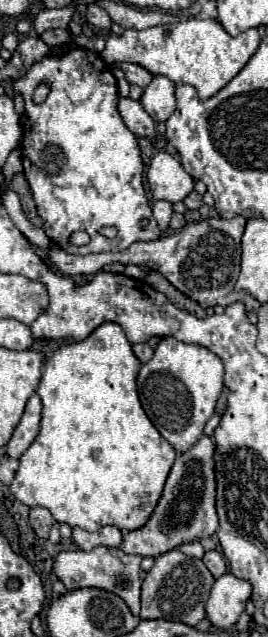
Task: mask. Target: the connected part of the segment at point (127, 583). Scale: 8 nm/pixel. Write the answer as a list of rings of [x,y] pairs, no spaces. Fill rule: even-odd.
[[[98,546],[92,552],[76,550],[76,552],[60,552],[60,554],[56,554],[56,558],[52,562],[52,572],[66,586],[66,590],[76,590],[76,588],[102,588],[102,590],[108,590],[108,592],[118,594],[130,606],[130,610],[138,616],[138,612],[141,609],[141,562],[142,557],[124,554],[120,548]]]

